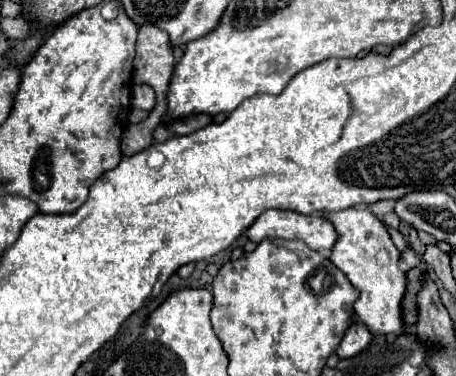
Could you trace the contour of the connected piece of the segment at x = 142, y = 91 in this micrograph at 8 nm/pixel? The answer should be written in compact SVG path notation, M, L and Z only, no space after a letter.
M135 84L131 90L131 104L145 112L151 112L155 106L155 92L147 84Z

